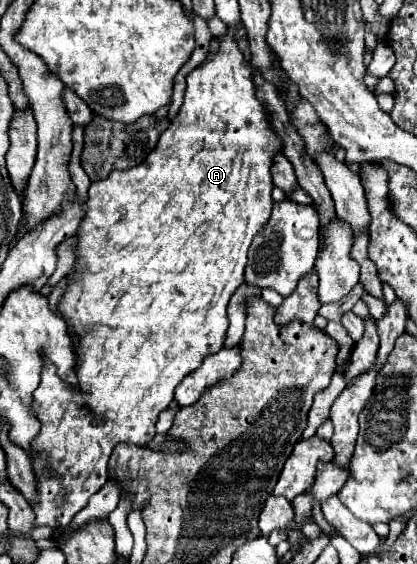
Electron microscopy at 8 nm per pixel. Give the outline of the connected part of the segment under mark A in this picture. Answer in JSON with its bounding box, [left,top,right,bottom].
[30,30,282,530]

